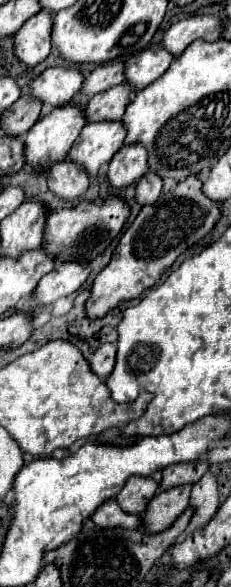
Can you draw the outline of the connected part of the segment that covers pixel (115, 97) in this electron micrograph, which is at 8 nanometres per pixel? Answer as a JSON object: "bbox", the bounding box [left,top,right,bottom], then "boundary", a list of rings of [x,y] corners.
{"bbox":[84,83,134,123],"boundary":[[[124,83],[118,87],[112,87],[104,93],[98,93],[88,101],[84,107],[84,119],[86,123],[98,123],[98,121],[120,121],[124,115],[124,109],[130,101],[130,93],[134,89],[128,89]]]}

